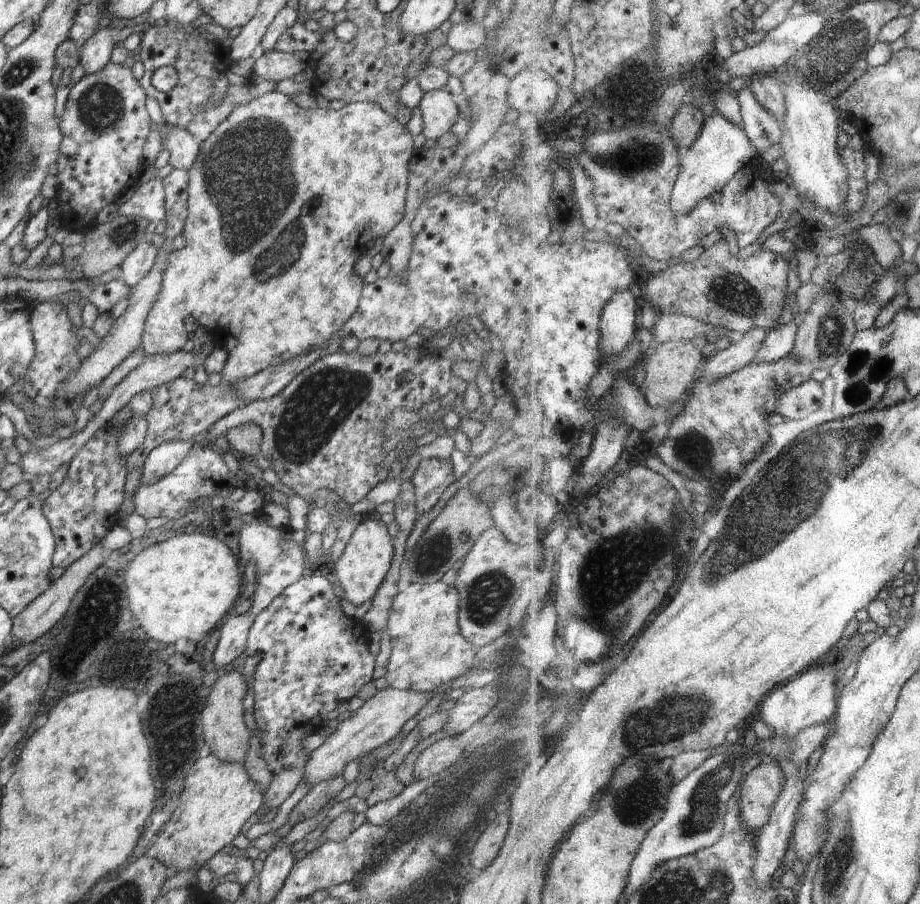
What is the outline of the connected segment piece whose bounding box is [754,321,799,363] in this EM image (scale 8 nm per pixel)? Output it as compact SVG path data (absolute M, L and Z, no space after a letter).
M795 321L786 323L772 331L768 335L765 345L759 350L758 358L754 363L774 362L792 355L798 333L799 326Z

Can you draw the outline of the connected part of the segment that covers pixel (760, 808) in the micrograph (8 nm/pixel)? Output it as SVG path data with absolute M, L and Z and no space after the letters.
M772 761L762 762L744 778L740 799L743 817L751 829L759 833L770 822L786 783L783 766Z

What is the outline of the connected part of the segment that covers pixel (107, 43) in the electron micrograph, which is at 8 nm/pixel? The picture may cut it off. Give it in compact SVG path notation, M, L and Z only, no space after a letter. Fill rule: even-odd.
M110 25L106 29L97 30L82 45L78 60L80 66L84 68L85 75L97 73L110 63L110 55L116 43L112 41L110 35L113 26Z

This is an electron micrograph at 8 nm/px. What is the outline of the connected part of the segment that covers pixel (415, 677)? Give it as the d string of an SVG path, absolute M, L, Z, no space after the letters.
M444 581L435 583L410 583L402 592L393 598L387 622L391 653L387 664L385 678L393 689L403 691L430 693L442 684L461 677L464 672L474 666L477 658L477 647L466 640L460 632L458 624L459 596L454 585L447 585Z

